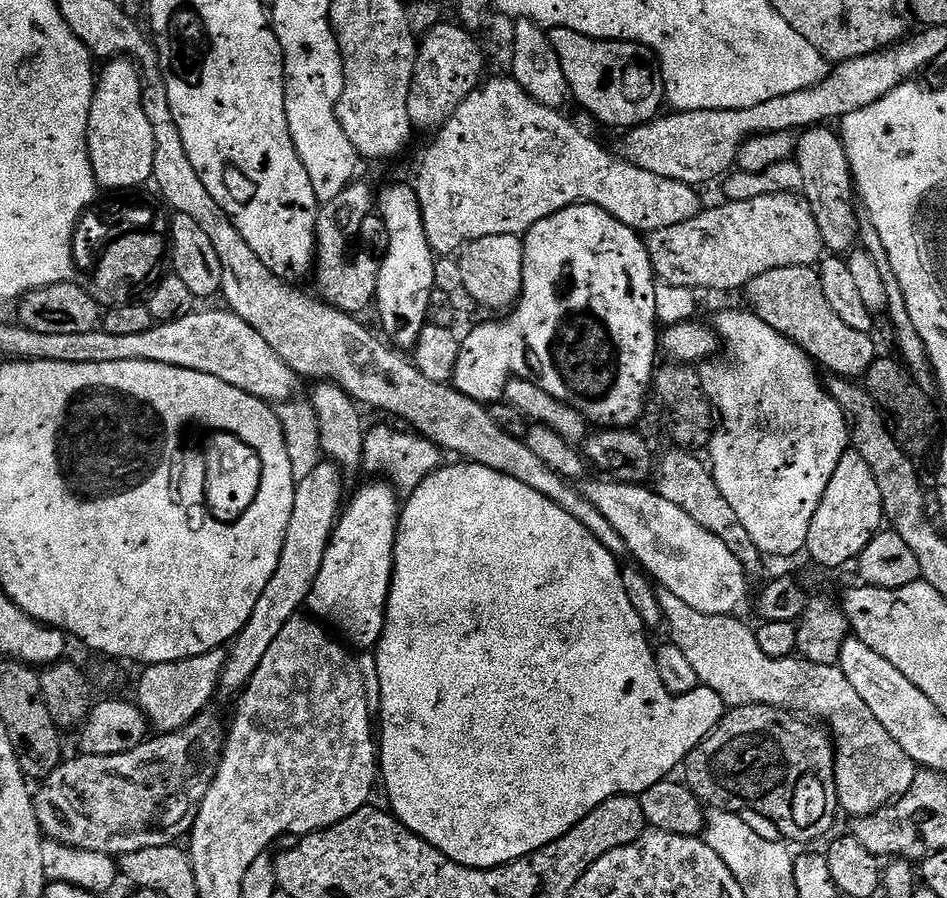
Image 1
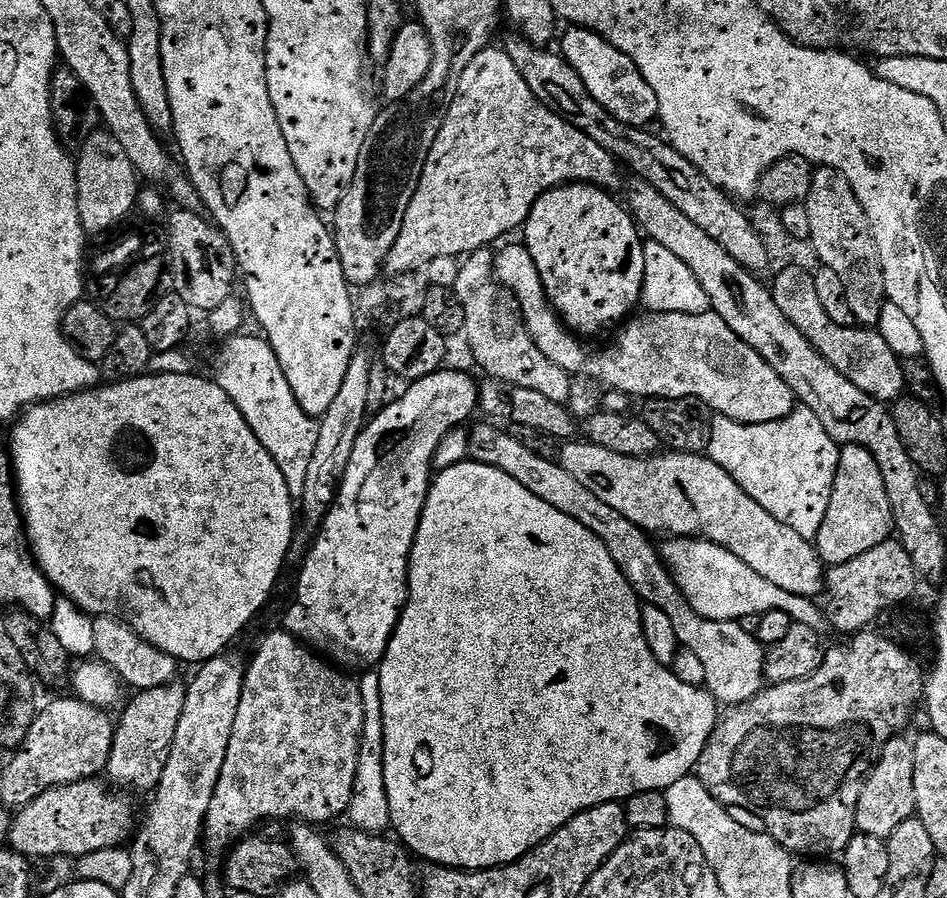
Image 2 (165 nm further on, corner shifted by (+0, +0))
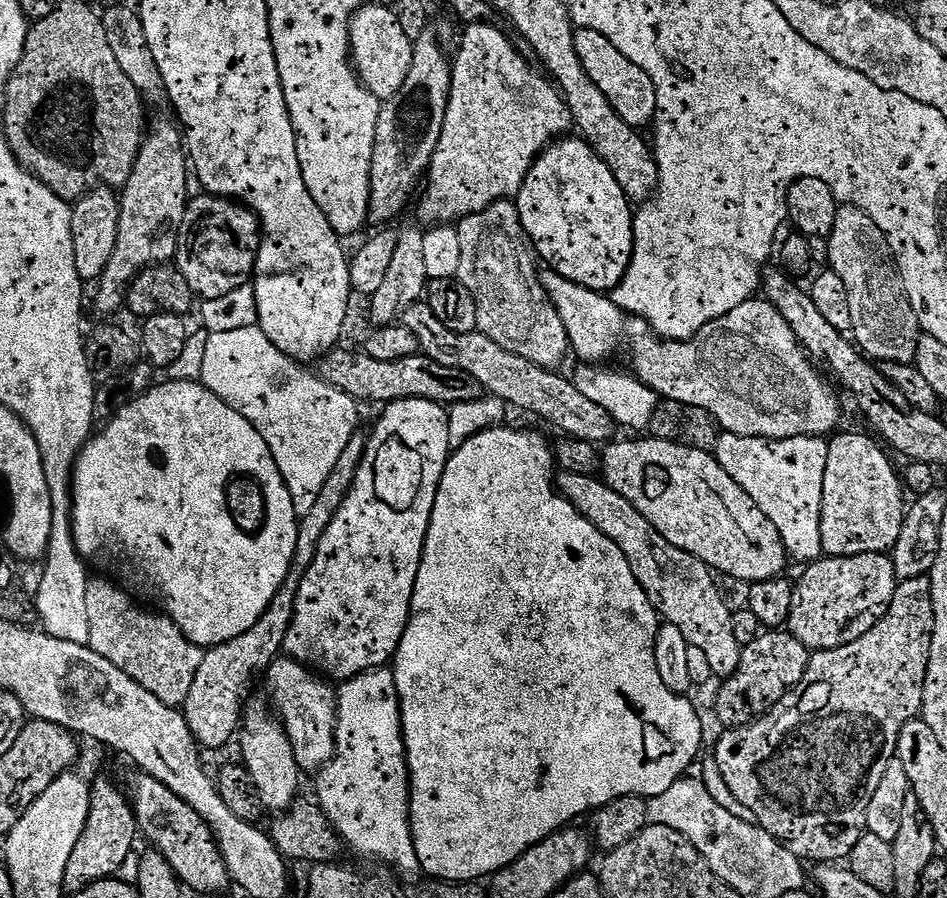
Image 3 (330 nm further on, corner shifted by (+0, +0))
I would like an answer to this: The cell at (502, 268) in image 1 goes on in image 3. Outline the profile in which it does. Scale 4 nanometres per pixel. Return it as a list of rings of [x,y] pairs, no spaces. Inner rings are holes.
[[[551,270],[541,271],[540,285],[558,310],[562,326],[566,326],[568,347],[577,356],[577,361],[594,365],[608,362],[624,344],[628,360],[632,363],[631,371],[657,397],[686,402],[690,406],[702,406],[702,410],[706,410],[721,429],[730,434],[763,440],[785,440],[799,436],[827,437],[837,431],[840,404],[835,394],[812,369],[813,361],[800,347],[798,338],[794,338],[794,330],[790,330],[786,318],[782,318],[782,314],[778,314],[768,300],[753,298],[742,302],[742,306],[730,310],[730,314],[702,326],[702,330],[688,340],[665,340],[657,336],[645,320],[626,315],[611,295],[578,286]]]

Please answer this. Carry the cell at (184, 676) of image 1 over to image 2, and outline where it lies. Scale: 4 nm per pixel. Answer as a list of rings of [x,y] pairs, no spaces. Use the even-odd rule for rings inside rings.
[[[173,682],[166,686],[151,688],[145,692],[137,691],[136,696],[128,705],[123,705],[124,713],[120,720],[115,721],[116,733],[114,734],[114,746],[110,750],[106,776],[109,781],[113,780],[115,787],[120,790],[133,788],[136,792],[155,793],[160,786],[162,770],[166,770],[166,762],[170,758],[170,749],[174,746],[174,734],[178,734],[178,722],[182,718],[182,706],[186,706],[187,687],[183,683]]]

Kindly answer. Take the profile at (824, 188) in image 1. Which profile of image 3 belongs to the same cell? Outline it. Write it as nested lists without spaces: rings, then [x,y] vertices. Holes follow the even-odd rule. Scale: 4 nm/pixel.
[[[840,206],[836,210],[834,230],[826,239],[827,267],[842,278],[846,294],[850,294],[850,336],[856,347],[881,365],[912,364],[922,333],[918,314],[914,314],[914,306],[910,306],[910,298],[900,281],[886,234],[878,230],[870,214],[851,206]]]

